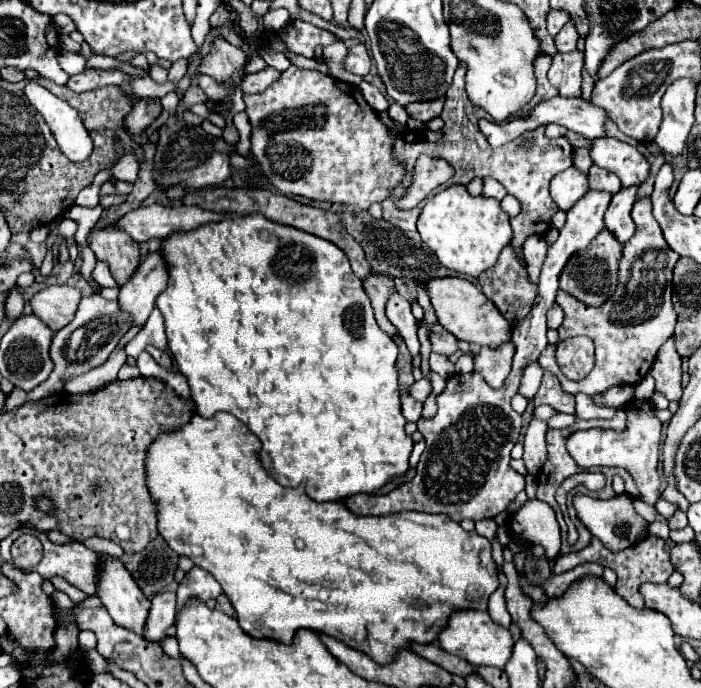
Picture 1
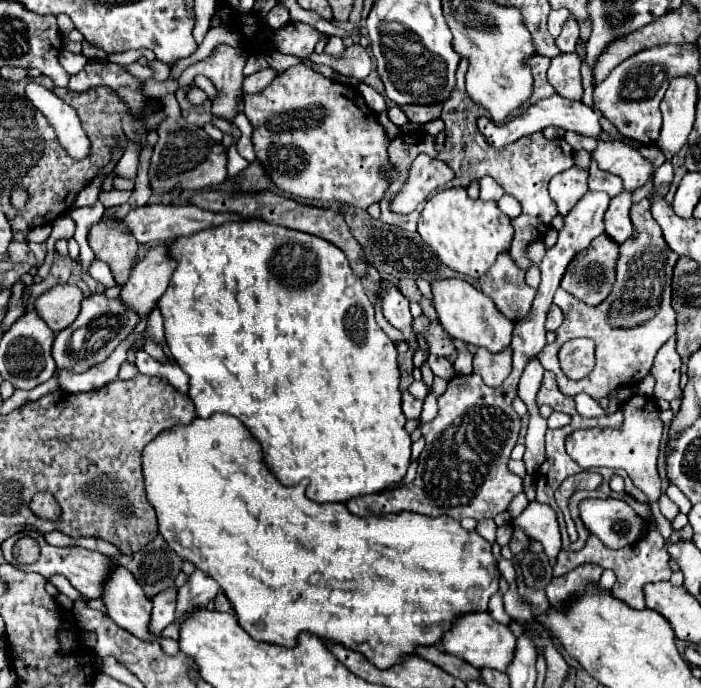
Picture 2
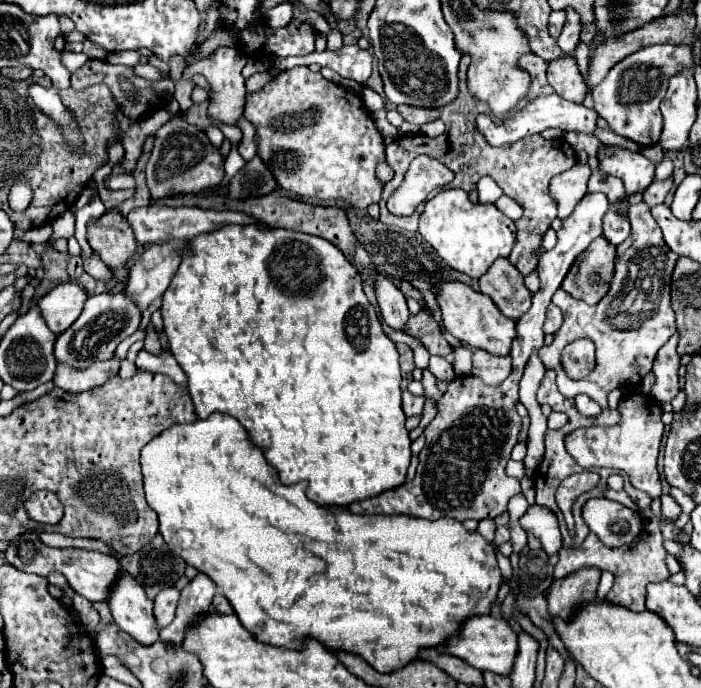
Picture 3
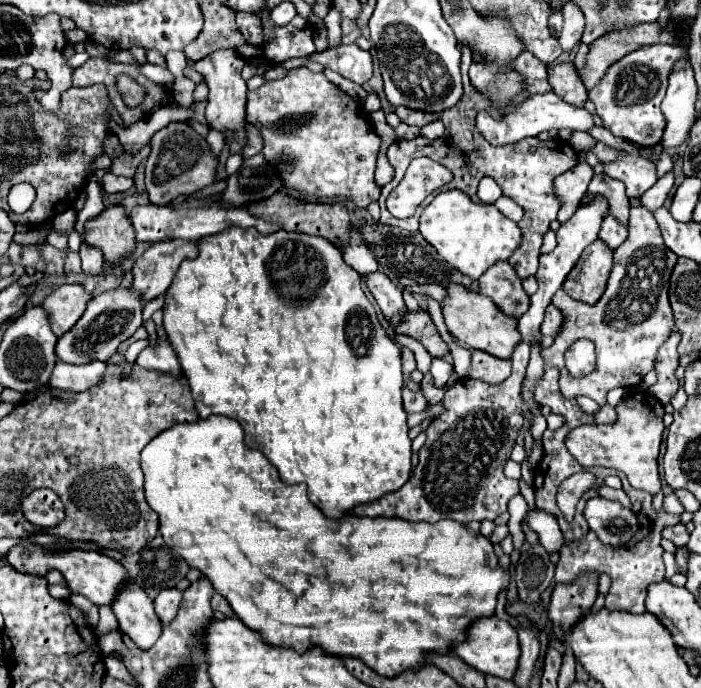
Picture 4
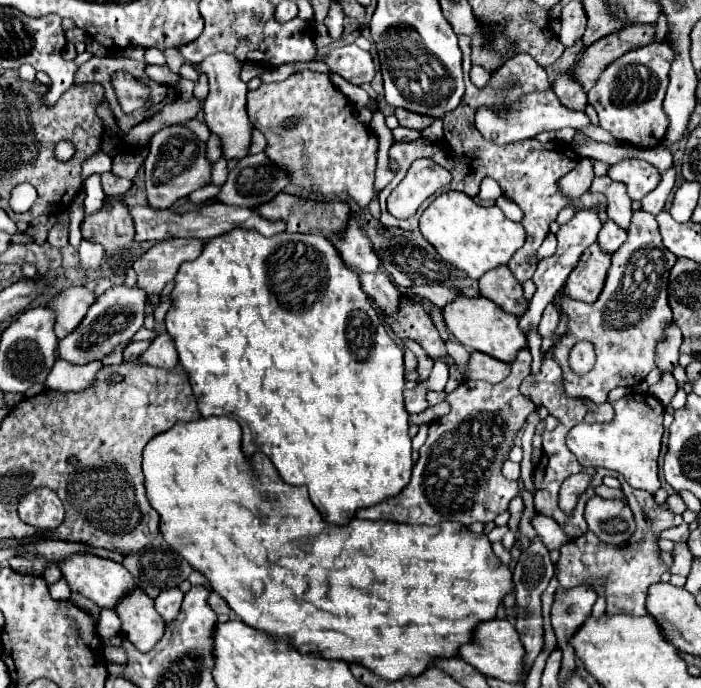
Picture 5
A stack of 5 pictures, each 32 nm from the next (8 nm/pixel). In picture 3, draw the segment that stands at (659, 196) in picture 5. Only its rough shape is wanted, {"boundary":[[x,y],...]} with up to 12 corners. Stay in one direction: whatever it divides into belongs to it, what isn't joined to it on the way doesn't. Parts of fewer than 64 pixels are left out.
{"boundary":[[672,180],[652,184],[644,192],[644,202],[656,206],[664,202]]}

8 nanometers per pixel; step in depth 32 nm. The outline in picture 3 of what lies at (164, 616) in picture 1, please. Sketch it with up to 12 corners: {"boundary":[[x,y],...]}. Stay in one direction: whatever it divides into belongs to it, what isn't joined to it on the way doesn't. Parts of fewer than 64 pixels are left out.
{"boundary":[[164,588],[154,598],[158,630],[174,620],[180,592]]}

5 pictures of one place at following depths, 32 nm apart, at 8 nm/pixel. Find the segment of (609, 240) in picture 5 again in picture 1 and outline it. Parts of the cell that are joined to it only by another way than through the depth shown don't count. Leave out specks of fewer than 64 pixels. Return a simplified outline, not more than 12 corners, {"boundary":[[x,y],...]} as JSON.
{"boundary":[[638,188],[616,192],[606,210],[606,228],[620,242],[636,232],[630,210]]}

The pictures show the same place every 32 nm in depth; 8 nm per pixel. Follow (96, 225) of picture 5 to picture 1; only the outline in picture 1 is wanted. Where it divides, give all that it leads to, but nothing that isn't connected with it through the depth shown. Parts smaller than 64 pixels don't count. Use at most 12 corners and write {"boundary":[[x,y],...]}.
{"boundary":[[112,226],[90,248],[118,286],[140,266],[138,242]]}

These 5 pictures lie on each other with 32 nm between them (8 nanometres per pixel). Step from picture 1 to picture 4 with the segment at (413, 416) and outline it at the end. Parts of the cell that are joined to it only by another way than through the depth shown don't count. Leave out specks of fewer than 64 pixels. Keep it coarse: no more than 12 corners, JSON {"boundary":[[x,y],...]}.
{"boundary":[[402,392],[406,414],[416,414],[426,408],[422,392]]}

